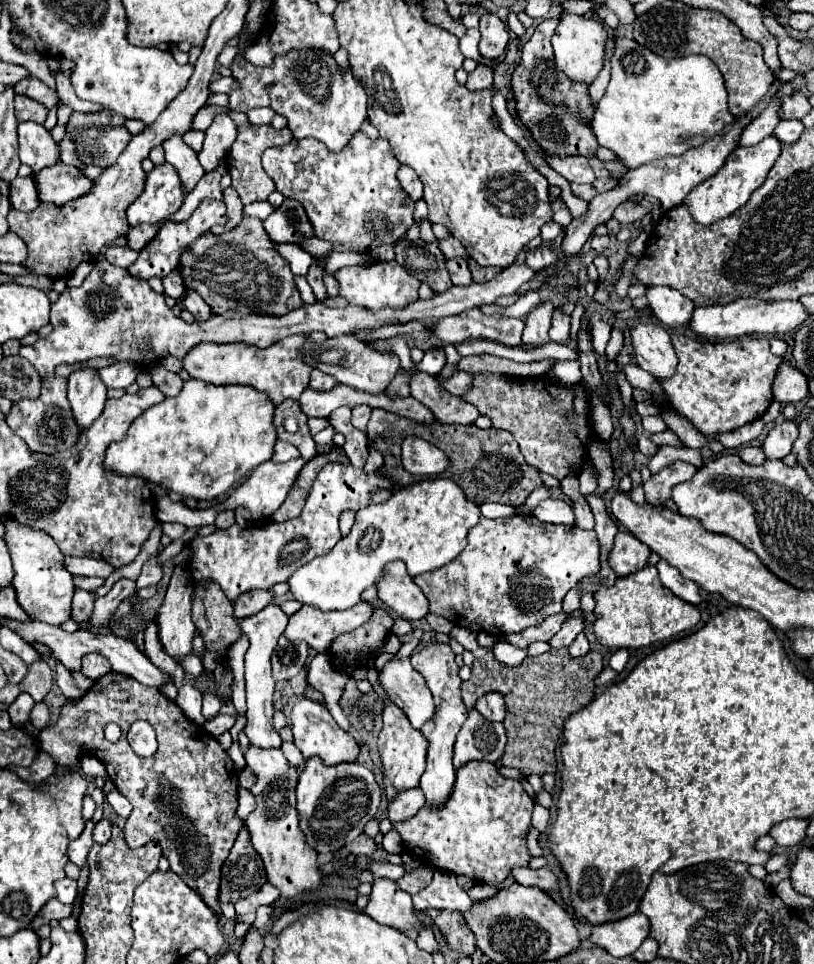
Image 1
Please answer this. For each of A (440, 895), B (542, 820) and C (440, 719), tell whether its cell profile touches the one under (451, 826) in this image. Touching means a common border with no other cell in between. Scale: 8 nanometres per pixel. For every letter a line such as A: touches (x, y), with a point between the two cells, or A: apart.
A: touches (447, 870)
B: touches (531, 814)
C: touches (447, 796)

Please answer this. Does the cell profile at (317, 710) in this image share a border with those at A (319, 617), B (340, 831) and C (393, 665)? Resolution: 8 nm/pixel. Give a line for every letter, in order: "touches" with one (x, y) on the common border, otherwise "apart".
A: apart
B: touches (330, 765)
C: apart

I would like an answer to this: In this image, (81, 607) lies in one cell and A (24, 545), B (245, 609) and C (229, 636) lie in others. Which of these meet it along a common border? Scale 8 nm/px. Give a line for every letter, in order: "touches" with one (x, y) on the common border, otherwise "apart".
A: touches (71, 601)
B: apart
C: apart

